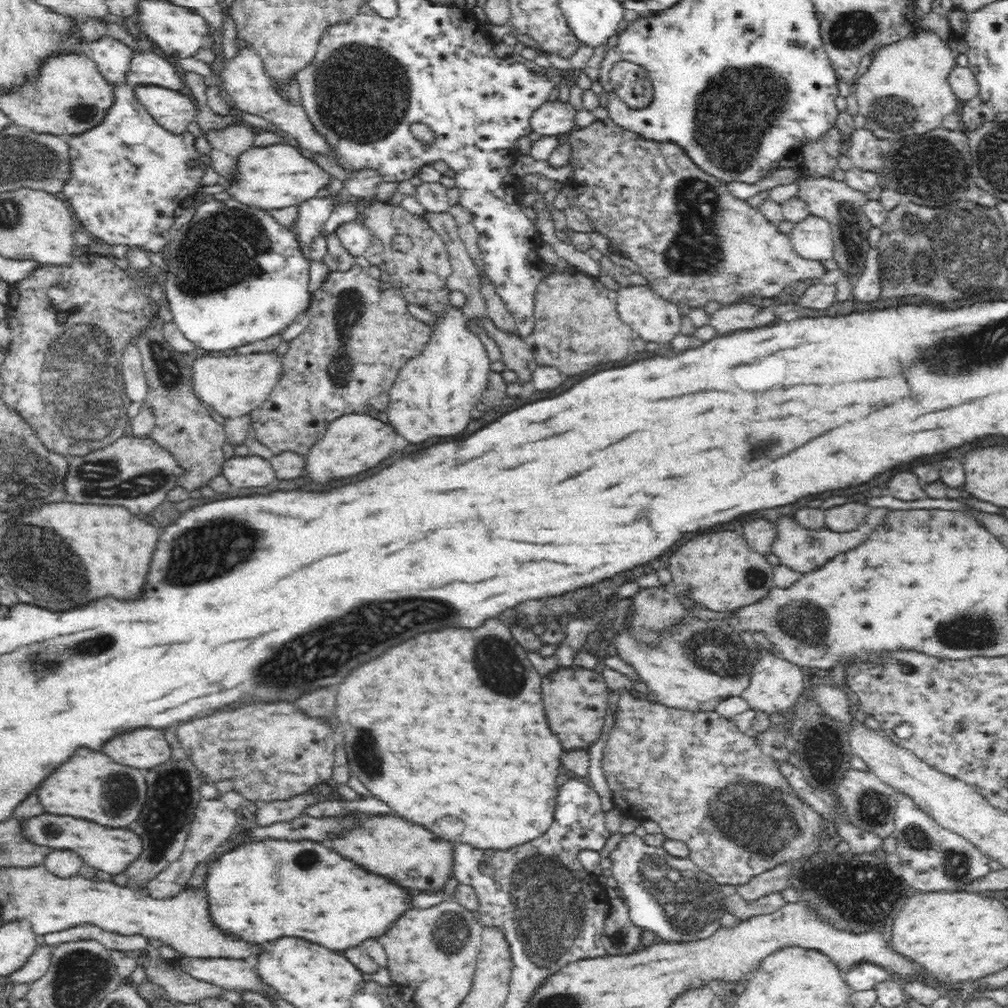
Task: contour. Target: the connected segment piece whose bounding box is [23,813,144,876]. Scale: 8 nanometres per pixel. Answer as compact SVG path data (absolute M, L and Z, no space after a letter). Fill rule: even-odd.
M44 813L31 819L24 819L23 835L27 836L28 841L52 850L76 852L90 868L114 876L122 874L133 862L140 859L144 852L144 840L132 828L113 829L72 816Z

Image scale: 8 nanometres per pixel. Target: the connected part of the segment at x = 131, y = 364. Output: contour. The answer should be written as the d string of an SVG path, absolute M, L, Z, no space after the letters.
M128 345L121 354L121 378L127 401L142 404L148 394L143 358L136 345Z

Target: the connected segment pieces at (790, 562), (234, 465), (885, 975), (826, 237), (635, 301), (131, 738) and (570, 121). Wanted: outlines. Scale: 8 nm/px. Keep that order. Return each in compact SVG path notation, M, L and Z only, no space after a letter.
M872 507L866 509L865 518L862 526L857 530L850 532L834 532L830 529L810 530L802 527L795 518L790 516L782 516L774 526L776 526L776 538L770 546L772 554L776 554L780 559L780 562L792 570L796 570L801 573L816 570L822 566L825 562L828 562L831 558L838 556L838 554L846 552L851 548L864 543L868 536L872 534L872 530L880 527L878 524L884 523L886 515L892 510L888 508Z
M260 456L229 458L223 464L221 473L231 486L238 488L262 488L268 486L270 480L274 482L274 478L277 478L269 460Z
M864 960L844 970L843 979L853 991L866 991L875 989L875 986L881 982L892 980L892 973L893 971L885 966Z
M810 215L806 220L794 224L788 237L793 250L807 262L822 262L834 258L832 230L823 218Z
M630 285L621 287L617 292L617 313L619 319L631 326L638 336L646 342L664 344L684 331L683 317L678 311L678 304L669 302L655 294L650 286Z
M140 728L126 732L124 736L116 736L116 740L104 744L102 752L118 764L140 770L154 770L172 754L164 732L154 728Z
M548 100L533 112L530 124L532 130L541 136L566 134L574 128L576 112L568 102Z

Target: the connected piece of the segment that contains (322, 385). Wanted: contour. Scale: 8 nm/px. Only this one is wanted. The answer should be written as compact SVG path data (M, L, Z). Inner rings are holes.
M354 265L347 271L331 271L327 274L326 280L323 282L320 289L311 294L309 304L309 326L301 336L291 340L288 344L288 349L281 357L282 369L280 370L280 378L276 380L272 392L268 394L265 402L260 404L260 410L256 412L256 420L252 420L251 426L255 428L255 436L262 442L266 448L269 448L274 455L280 454L282 451L290 450L307 455L308 450L324 436L325 429L332 420L336 417L344 416L346 413L367 412L367 409L372 406L376 411L385 411L388 408L389 388L392 388L394 380L396 380L398 372L407 364L410 357L416 356L420 350L424 348L425 341L428 340L429 326L428 323L423 323L414 318L408 311L405 297L400 290L396 288L380 288L380 279L374 279L368 275L367 268Z

